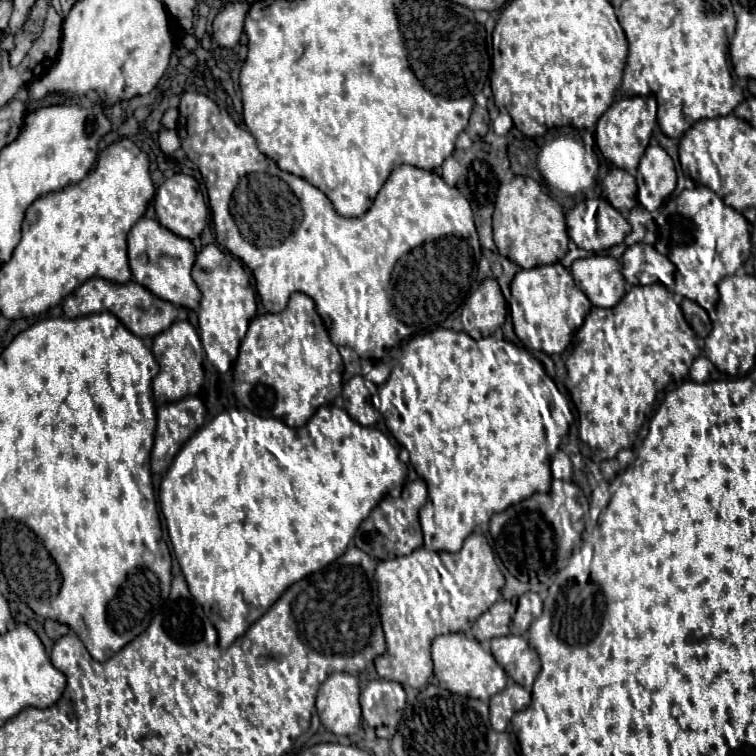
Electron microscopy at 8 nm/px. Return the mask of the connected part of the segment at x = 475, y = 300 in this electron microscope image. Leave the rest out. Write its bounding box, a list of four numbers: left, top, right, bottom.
[461,278,507,340]

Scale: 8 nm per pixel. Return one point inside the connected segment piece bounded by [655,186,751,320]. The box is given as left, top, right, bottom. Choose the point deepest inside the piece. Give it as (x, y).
(712, 241)

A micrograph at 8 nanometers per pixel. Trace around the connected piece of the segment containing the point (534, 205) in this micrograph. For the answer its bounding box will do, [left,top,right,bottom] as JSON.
[493,176,569,268]

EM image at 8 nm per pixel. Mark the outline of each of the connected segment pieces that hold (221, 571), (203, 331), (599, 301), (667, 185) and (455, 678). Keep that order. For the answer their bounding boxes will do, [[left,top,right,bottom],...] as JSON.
[[158,406,407,650],[193,244,255,370],[571,256,625,308],[635,144,677,211],[431,632,507,702]]

